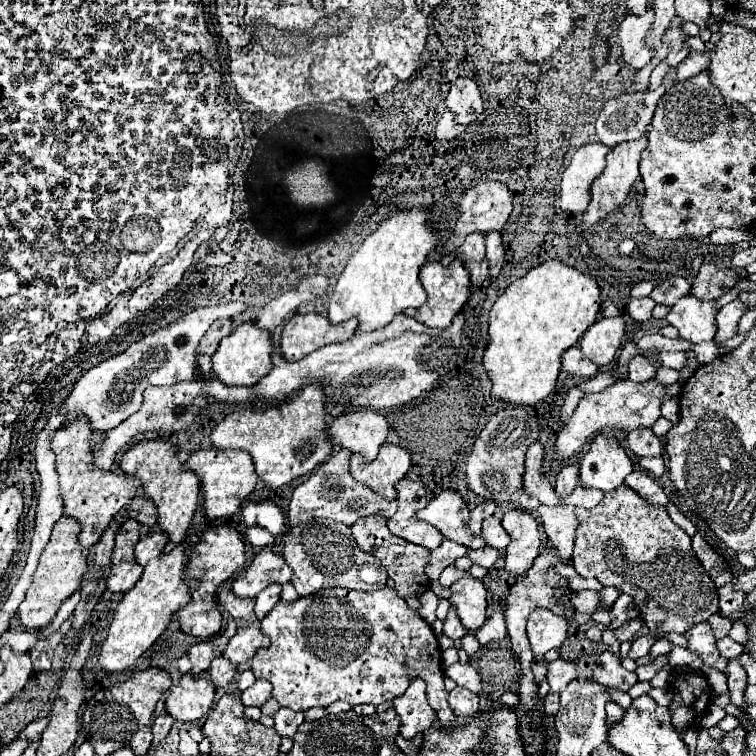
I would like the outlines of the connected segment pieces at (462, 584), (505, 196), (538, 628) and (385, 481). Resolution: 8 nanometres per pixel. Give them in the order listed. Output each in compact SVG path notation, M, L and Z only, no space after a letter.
M464 575L460 581L456 581L452 587L450 603L456 607L462 625L468 631L480 629L486 621L486 589L480 579L474 579L470 575Z
M484 181L484 183L476 185L474 189L464 191L464 195L460 199L460 205L458 205L458 237L444 237L444 241L442 241L444 253L450 253L456 247L460 247L464 243L466 235L470 235L470 233L502 231L510 213L512 213L512 193L504 183Z
M536 609L530 619L528 619L528 639L530 639L530 645L532 645L532 651L536 655L546 655L550 649L554 647L560 647L566 639L566 633L568 633L568 621L564 617L558 617L554 615L552 611L548 609Z
M384 443L372 463L364 461L364 457L356 453L350 459L350 471L354 479L366 483L372 491L386 495L388 499L396 499L394 485L408 473L410 465L410 453L404 447L392 443Z

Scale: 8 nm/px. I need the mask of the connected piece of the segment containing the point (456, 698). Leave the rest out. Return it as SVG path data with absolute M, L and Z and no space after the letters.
M454 687L450 691L448 705L454 715L474 715L480 709L480 699L466 687Z

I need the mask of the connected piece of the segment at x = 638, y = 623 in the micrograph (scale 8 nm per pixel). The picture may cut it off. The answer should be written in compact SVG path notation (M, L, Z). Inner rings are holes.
M638 615L636 619L628 621L622 629L616 629L614 635L616 635L616 639L618 639L620 643L622 643L622 641L632 641L632 639L636 637L636 633L642 629L642 625L644 625L644 619Z

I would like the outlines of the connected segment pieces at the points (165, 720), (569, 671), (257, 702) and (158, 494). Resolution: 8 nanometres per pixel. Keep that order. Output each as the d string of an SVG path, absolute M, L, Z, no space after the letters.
M164 713L164 715L158 715L156 719L154 719L154 725L152 725L152 735L154 735L154 743L158 745L166 735L168 735L168 731L170 731L170 727L174 725L174 717L172 715L168 715L168 713Z
M558 659L548 665L548 683L552 693L560 693L566 689L566 685L578 677L578 665L568 659Z
M256 679L252 687L242 691L240 699L242 699L242 705L246 707L262 707L270 699L270 695L272 695L272 685L264 679Z
M164 439L142 441L142 443L130 447L122 455L120 467L124 473L142 479L144 493L156 503L156 509L158 509L158 525L154 529L162 529L170 537L166 551L172 551L176 545L180 545L186 539L190 519L196 511L198 489L200 489L198 477L192 471L184 469L184 465L178 461L178 453L176 453L174 445Z

